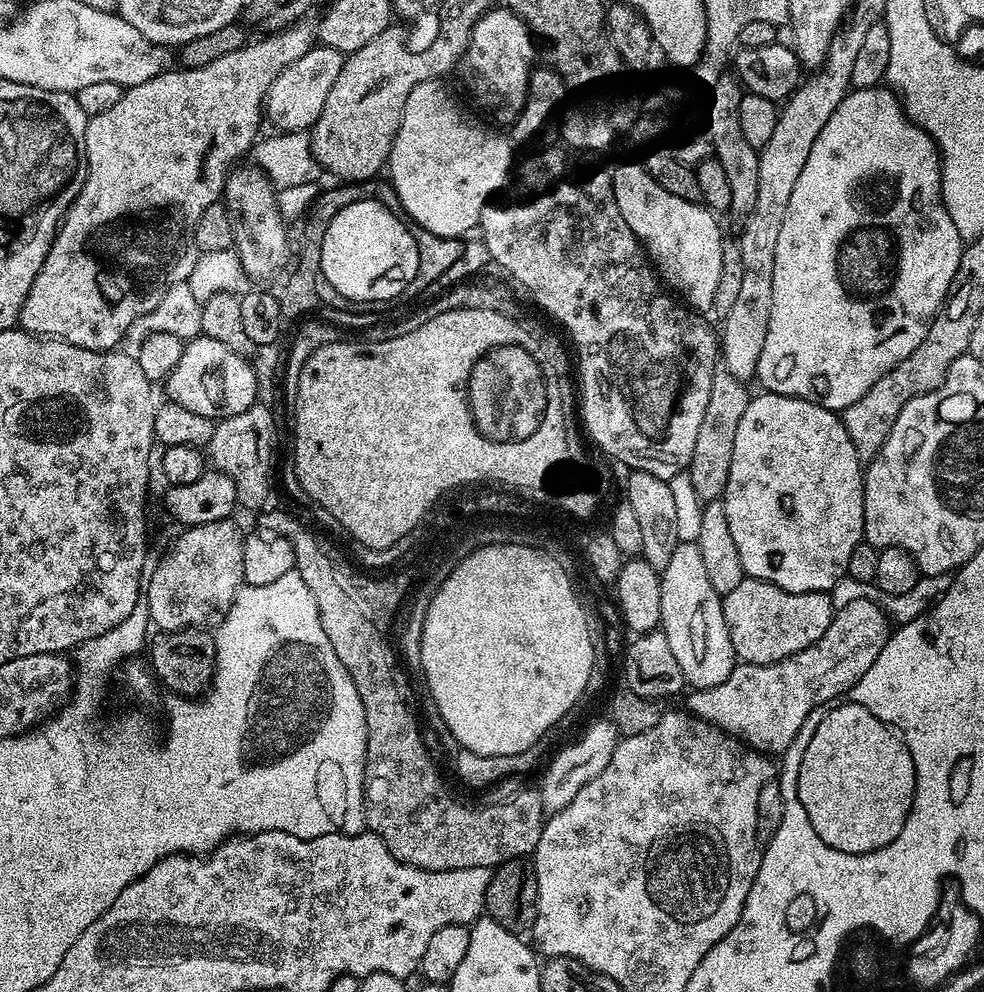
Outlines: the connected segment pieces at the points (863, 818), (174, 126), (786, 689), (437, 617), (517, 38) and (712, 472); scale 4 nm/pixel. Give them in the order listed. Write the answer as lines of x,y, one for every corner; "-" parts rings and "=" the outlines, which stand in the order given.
840,702
829,707
823,713
825,716
821,715
816,721
814,738
810,738
810,746
806,746
806,754
802,754
802,766
798,770
798,802
802,802
802,810
806,810
806,818
810,818
810,826
814,826
818,838
822,838
822,842
826,842
826,846
830,846
834,850
842,850
842,854
847,856
862,856
865,852
885,848
887,844
894,842
894,838
898,838
898,834
902,834
902,826
906,826
906,818
910,814
916,793
916,767
914,758
908,747
904,745
903,739
889,725
883,724
878,717
870,714
870,710
866,710
866,706
855,702
844,703
=
305,18
280,32
265,35
263,37
265,40
256,40
253,44
252,41
245,43
243,48
234,50
234,54
222,54
222,58
210,62
210,66
180,68
175,70
176,72
165,70
146,82
125,87
122,98
118,98
115,106
110,106
110,110
89,119
84,135
84,154
88,158
88,171
84,178
84,185
75,200
67,205
63,221
56,233
56,239
52,241
52,248
44,260
44,265
40,267
40,273
30,286
28,297
25,298
20,308
18,324
23,331
58,340
69,340
71,344
77,344
95,352
107,352
119,345
116,343
131,330
132,323
139,316
157,311
159,303
162,302
170,286
187,281
189,274
194,270
198,255
196,250
198,218
202,218
204,209
217,203
223,197
224,183
228,173
239,161
236,159
246,155
248,151
249,153
253,151
252,143
255,142
256,131
260,128
260,116
262,120
270,86
280,77
282,70
298,62
298,58
302,58
302,54
309,52
317,43
318,28
313,21
312,24
310,21
311,19
=
869,600
850,602
850,606
842,606
833,611
830,626
826,626
826,634
822,634
818,642
806,646
806,650
790,654
790,658
773,664
737,663
726,682
713,688
689,691
687,711
700,720
705,720
707,724
714,724
724,732
743,740
748,747
758,752
783,754
790,742
794,742
798,730
802,730
802,722
806,722
806,718
817,711
815,708
823,709
839,701
843,697
840,695
851,690
862,678
862,674
866,674
866,670
874,666
874,658
882,654
882,646
886,646
888,641
888,624
890,625
890,617
879,604
=
484,548
484,552
476,552
476,556
472,556
472,560
468,560
468,564
464,564
464,568
460,568
460,572
456,572
456,576
452,576
452,580
448,580
448,584
444,584
444,592
440,592
440,596
434,596
433,601
430,602
422,626
421,666
425,674
424,683
428,685
430,694
434,698
434,702
437,703
438,714
442,714
442,718
446,722
447,732
460,743
462,748
469,748
482,755
501,756
502,754
518,754
522,750
534,746
534,742
545,739
549,735
548,728
554,727
583,698
588,684
593,683
594,646
588,640
588,632
584,632
584,616
580,616
580,608
576,608
576,602
568,592
568,579
564,577
564,572
560,572
560,568
556,568
556,564
552,564
552,560
548,560
548,556
540,556
540,552
528,552
528,548
=
493,6
476,19
468,38
468,51
458,64
458,72
472,96
488,108
496,120
511,122
522,110
528,97
528,79
536,52
532,49
533,33
524,20
507,6
=
718,366
714,370
714,382
710,382
710,403
706,406
706,414
702,417
702,426
698,426
698,442
694,442
694,454
686,469
690,482
694,482
694,490
702,502
721,499
724,487
730,474
730,462
734,458
734,438
738,438
738,422
742,422
742,414
746,414
746,406
750,399
749,385
745,381
734,378
728,369

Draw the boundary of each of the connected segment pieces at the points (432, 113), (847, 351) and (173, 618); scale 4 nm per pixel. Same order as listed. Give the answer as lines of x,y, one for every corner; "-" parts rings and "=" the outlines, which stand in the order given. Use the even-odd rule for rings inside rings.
427,80
410,90
410,98
406,98
406,110
392,143
392,154
388,158
387,167
392,168
390,182
396,188
404,211
409,217
412,215
411,219
415,223
439,236
460,238
465,235
463,232
468,232
471,228
473,231
479,225
484,205
507,182
508,175
512,172
514,144
507,135
499,136
498,133
475,124
442,85
443,83
=
884,86
849,91
838,110
830,114
830,122
822,126
822,134
818,134
810,149
810,158
806,158
806,166
802,166
798,182
794,182
790,206
786,206
786,218
778,234
778,246
774,249
770,326
766,330
766,342
756,367
755,379
760,380
759,387
779,396
809,400
837,414
843,413
846,406
854,406
854,402
858,402
858,398
862,398
862,394
866,394
866,390
870,390
870,386
874,386
882,374
898,366
898,362
908,360
910,354
922,346
922,338
926,338
933,320
941,315
954,287
965,247
965,241
958,234
958,226
954,226
954,218
950,218
946,210
944,195
940,193
940,149
935,140
920,125
908,119
895,91
=
229,518
193,528
185,527
181,531
184,533
169,546
168,553
153,570
152,577
150,572
146,580
148,618
159,631
207,629
224,619
238,590
245,585
242,562
245,533
240,532
234,521

